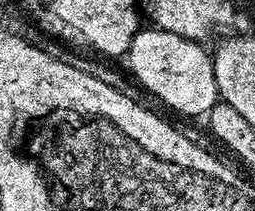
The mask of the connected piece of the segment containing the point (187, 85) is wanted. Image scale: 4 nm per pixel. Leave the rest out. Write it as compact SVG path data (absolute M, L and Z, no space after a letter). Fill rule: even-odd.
M159 28L151 29L137 29L132 42L129 44L126 61L128 60L129 64L132 65L133 75L131 74L131 77L137 83L140 81L154 97L161 98L170 109L177 110L180 114L207 115L215 102L218 101L218 91L216 81L214 80L214 68L212 67L212 59L209 51L204 51L203 49L205 47L201 43L192 42L190 39L178 36L174 32L166 32Z

